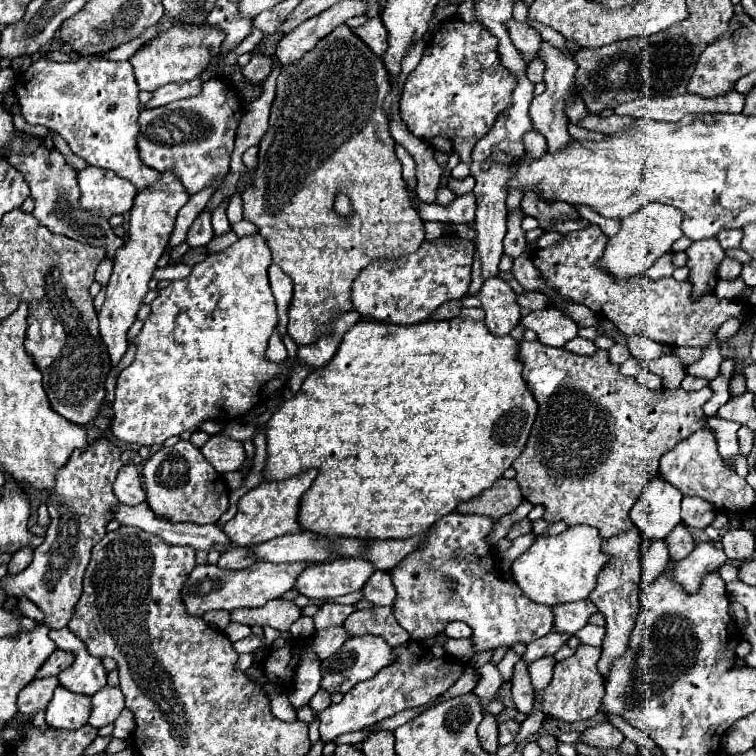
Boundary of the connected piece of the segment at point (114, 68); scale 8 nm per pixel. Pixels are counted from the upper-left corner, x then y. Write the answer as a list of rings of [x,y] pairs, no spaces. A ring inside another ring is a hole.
[[[85,57],[79,61],[53,63],[35,59],[27,71],[19,73],[15,93],[19,95],[21,113],[27,123],[43,125],[59,133],[71,151],[89,165],[115,171],[119,177],[131,181],[137,191],[145,191],[161,179],[161,173],[147,167],[137,151],[141,101],[129,61]]]

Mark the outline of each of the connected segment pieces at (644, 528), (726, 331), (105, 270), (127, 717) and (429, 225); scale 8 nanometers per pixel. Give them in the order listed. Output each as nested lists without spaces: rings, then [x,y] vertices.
[[[655,473],[647,483],[645,493],[633,505],[629,513],[631,521],[649,541],[667,537],[675,529],[675,525],[681,523],[681,499],[683,493],[673,483]]]
[[[728,319],[716,333],[717,343],[719,343],[719,347],[721,347],[721,343],[723,343],[723,340],[734,336],[740,329],[740,327],[741,321],[739,321],[739,319]]]
[[[107,257],[99,263],[99,267],[97,267],[97,281],[101,283],[101,285],[105,285],[107,281],[109,281],[109,277],[111,277],[111,271],[113,271],[113,261],[109,261]]]
[[[123,709],[121,715],[119,715],[117,721],[115,721],[113,737],[119,737],[119,739],[131,739],[131,737],[133,737],[133,727],[135,727],[133,713],[131,713],[129,709]]]
[[[424,222],[425,240],[431,241],[443,236],[446,225],[442,222]]]

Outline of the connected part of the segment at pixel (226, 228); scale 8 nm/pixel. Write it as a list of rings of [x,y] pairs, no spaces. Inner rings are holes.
[[[227,199],[213,211],[213,229],[215,229],[215,235],[225,235],[225,233],[231,231],[231,223],[227,221],[225,207],[227,207]]]

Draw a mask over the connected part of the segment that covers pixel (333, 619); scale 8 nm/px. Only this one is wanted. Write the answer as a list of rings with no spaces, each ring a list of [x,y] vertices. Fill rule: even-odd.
[[[327,603],[319,609],[319,613],[313,617],[315,621],[315,629],[325,629],[325,627],[333,627],[333,625],[341,625],[343,619],[347,615],[351,615],[355,609],[353,605],[335,605],[335,603]]]

